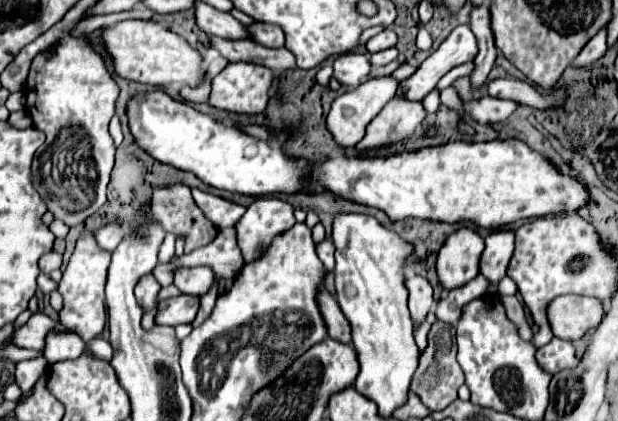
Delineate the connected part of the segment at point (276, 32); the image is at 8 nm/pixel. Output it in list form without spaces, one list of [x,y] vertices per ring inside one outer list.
[[[254,22],[250,26],[246,26],[250,40],[266,46],[266,48],[282,48],[284,46],[284,32],[272,24],[262,24],[262,22]]]

